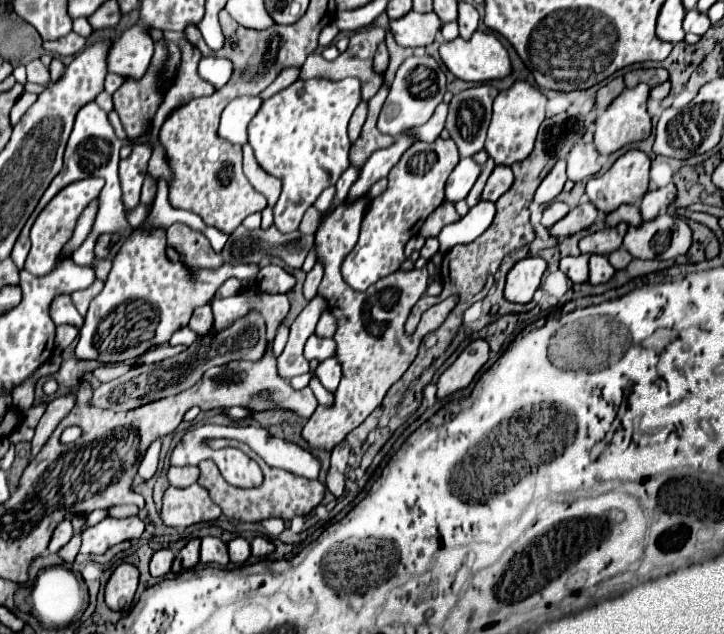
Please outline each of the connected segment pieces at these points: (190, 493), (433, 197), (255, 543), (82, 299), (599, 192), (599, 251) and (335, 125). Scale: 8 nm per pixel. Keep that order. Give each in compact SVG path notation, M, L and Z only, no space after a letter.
M197 483L185 489L169 487L163 497L161 519L169 527L185 529L203 521L217 521L221 509L211 501L209 493Z
M441 137L433 143L415 143L403 153L401 161L389 173L389 187L371 201L359 241L343 261L343 279L355 291L367 291L379 279L401 269L407 259L405 245L415 235L415 225L421 229L425 219L445 201L445 183L457 163L459 149L455 141L445 141Z
M255 537L255 539L251 541L251 553L253 553L255 559L265 559L265 557L269 557L273 551L275 551L273 543L271 543L269 539L265 539L265 537Z
M95 279L93 281L93 285L91 287L87 287L87 289L83 289L83 291L75 291L73 295L71 295L71 299L73 299L73 305L77 307L77 311L85 317L87 315L87 309L89 309L89 303L91 303L91 299L103 289L103 285L105 285L105 281L101 281L101 279Z
M627 151L625 155L621 155L613 167L603 173L603 175L595 175L593 179L589 179L587 183L587 199L597 207L599 213L613 213L619 205L627 203L627 205L635 205L643 199L643 195L647 193L647 185L649 185L649 157L643 151Z
M617 225L615 229L609 227L605 231L587 235L585 239L579 241L579 249L581 253L587 253L587 255L609 255L623 245L623 237L627 229L629 229L627 225Z
M325 77L309 81L299 79L263 101L249 123L249 145L253 147L259 165L283 183L281 197L273 207L275 227L281 233L297 231L305 211L327 187L335 185L347 169L351 147L347 125L355 107L361 103L361 85L363 83L357 77L343 81Z

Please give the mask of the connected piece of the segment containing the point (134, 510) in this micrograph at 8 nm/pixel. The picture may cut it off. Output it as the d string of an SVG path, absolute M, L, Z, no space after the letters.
M119 505L119 507L111 507L109 509L109 515L111 517L129 517L129 515L137 515L139 513L139 507L137 505Z

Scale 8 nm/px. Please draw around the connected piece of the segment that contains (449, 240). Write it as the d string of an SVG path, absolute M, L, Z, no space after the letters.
M481 201L467 213L467 217L443 227L443 231L439 233L439 243L441 243L439 251L449 253L455 245L465 245L475 241L491 227L493 219L495 219L495 203Z

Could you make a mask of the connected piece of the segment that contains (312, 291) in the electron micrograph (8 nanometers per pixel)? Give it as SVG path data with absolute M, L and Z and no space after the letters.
M317 261L315 267L313 267L313 271L307 273L307 279L305 279L305 285L303 285L303 295L305 295L307 301L311 301L311 299L317 295L317 289L319 289L321 277L323 277L323 267L321 267L319 261Z

